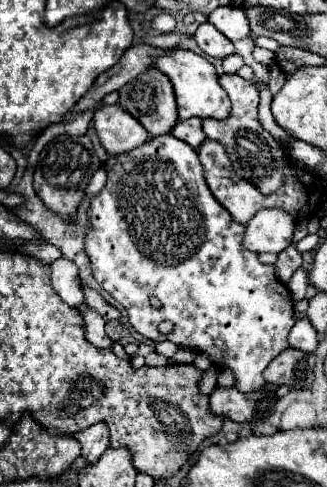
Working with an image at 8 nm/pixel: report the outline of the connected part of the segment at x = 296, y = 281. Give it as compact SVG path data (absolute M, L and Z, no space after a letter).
M303 267L289 279L287 289L291 291L291 299L293 299L293 301L301 301L301 299L305 297L305 289L307 289L307 273L305 273Z

